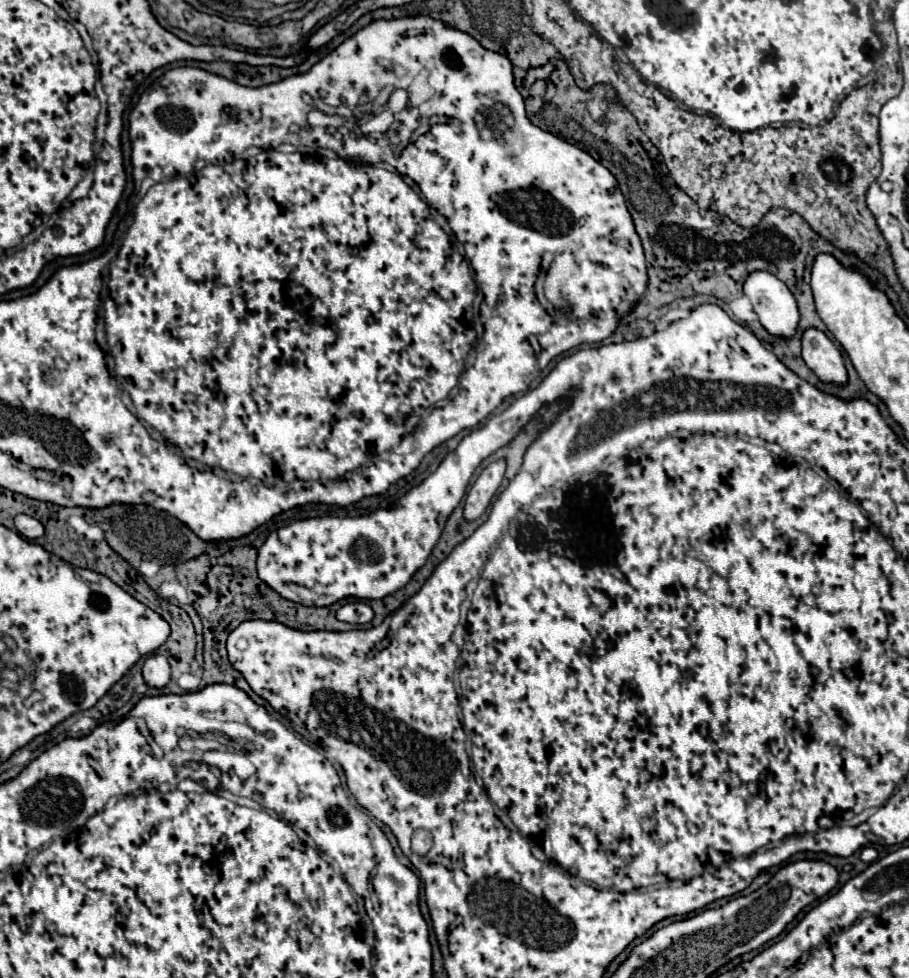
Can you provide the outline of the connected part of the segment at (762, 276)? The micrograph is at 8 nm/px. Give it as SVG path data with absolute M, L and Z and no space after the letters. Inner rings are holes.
M756 270L744 282L744 294L750 298L762 326L782 338L790 338L798 326L798 308L788 286L770 272Z

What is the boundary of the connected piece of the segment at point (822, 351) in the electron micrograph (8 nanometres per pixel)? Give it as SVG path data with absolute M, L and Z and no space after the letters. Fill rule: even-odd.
M806 328L802 336L802 358L806 366L822 380L846 384L846 368L840 350L818 328Z

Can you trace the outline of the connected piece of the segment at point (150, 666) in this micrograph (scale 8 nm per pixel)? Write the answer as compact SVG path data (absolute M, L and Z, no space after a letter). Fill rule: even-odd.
M150 654L150 658L144 662L144 680L148 686L154 686L154 688L162 688L168 684L170 680L170 666L168 666L168 660L160 654Z

